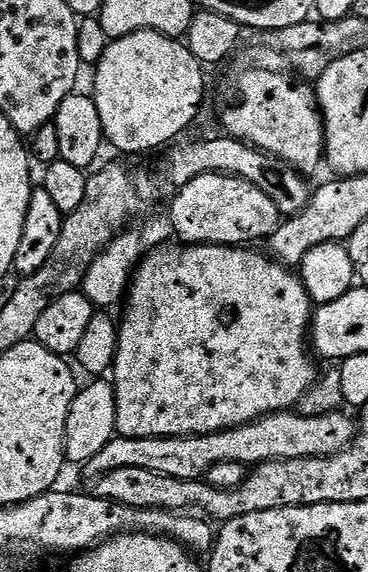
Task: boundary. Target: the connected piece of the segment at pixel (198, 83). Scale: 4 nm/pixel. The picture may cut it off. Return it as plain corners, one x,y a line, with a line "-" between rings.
137,31
128,37
112,39
104,49
104,57
100,57
93,71
92,98
100,113
103,136
127,156
138,155
141,151
157,152
173,144
181,131
189,129
190,122
197,117
198,110
202,107
202,98
206,95
203,64
190,52
189,46
155,31

